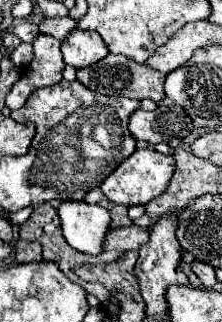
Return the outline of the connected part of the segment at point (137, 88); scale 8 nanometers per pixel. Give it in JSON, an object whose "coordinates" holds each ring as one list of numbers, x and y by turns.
{"coordinates":[[107,54,103,60,99,60,93,66,81,68,77,70,77,80,83,82,87,88,101,92,101,94,111,94,111,96,127,96,133,100,143,100,143,98,151,98,155,102,165,98,163,92,163,84,165,84,167,74,153,70,147,64,139,64,127,56,117,56,117,54]]}

